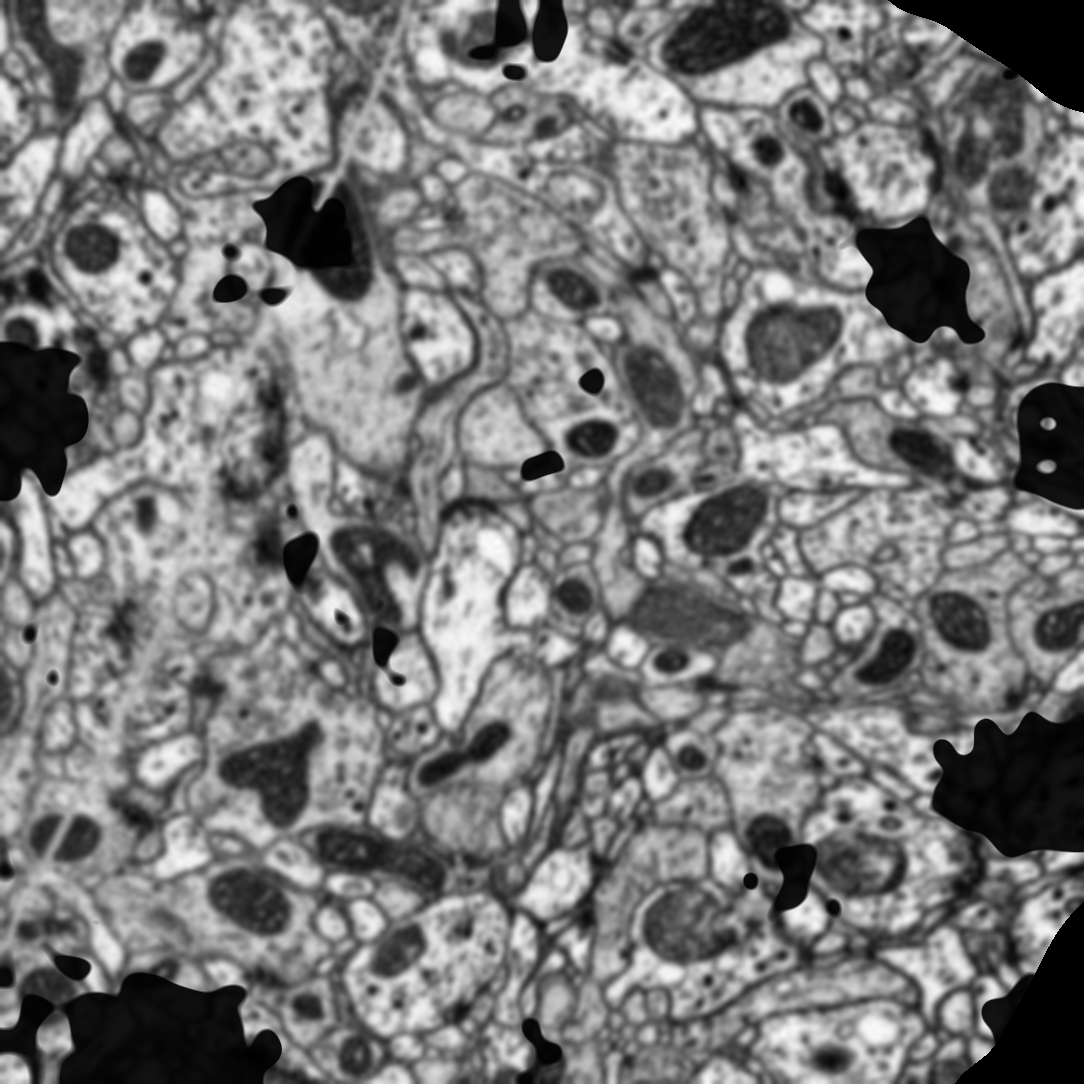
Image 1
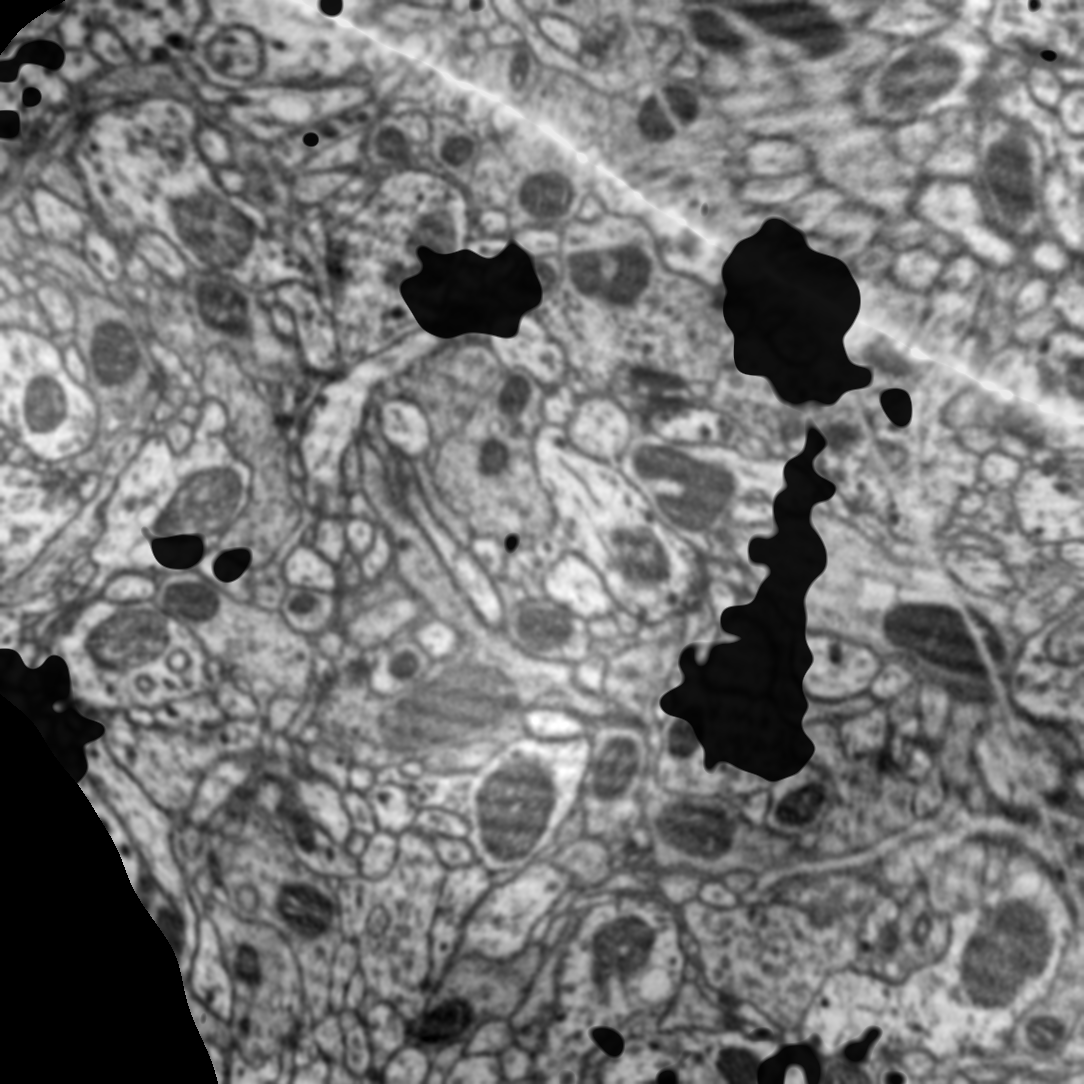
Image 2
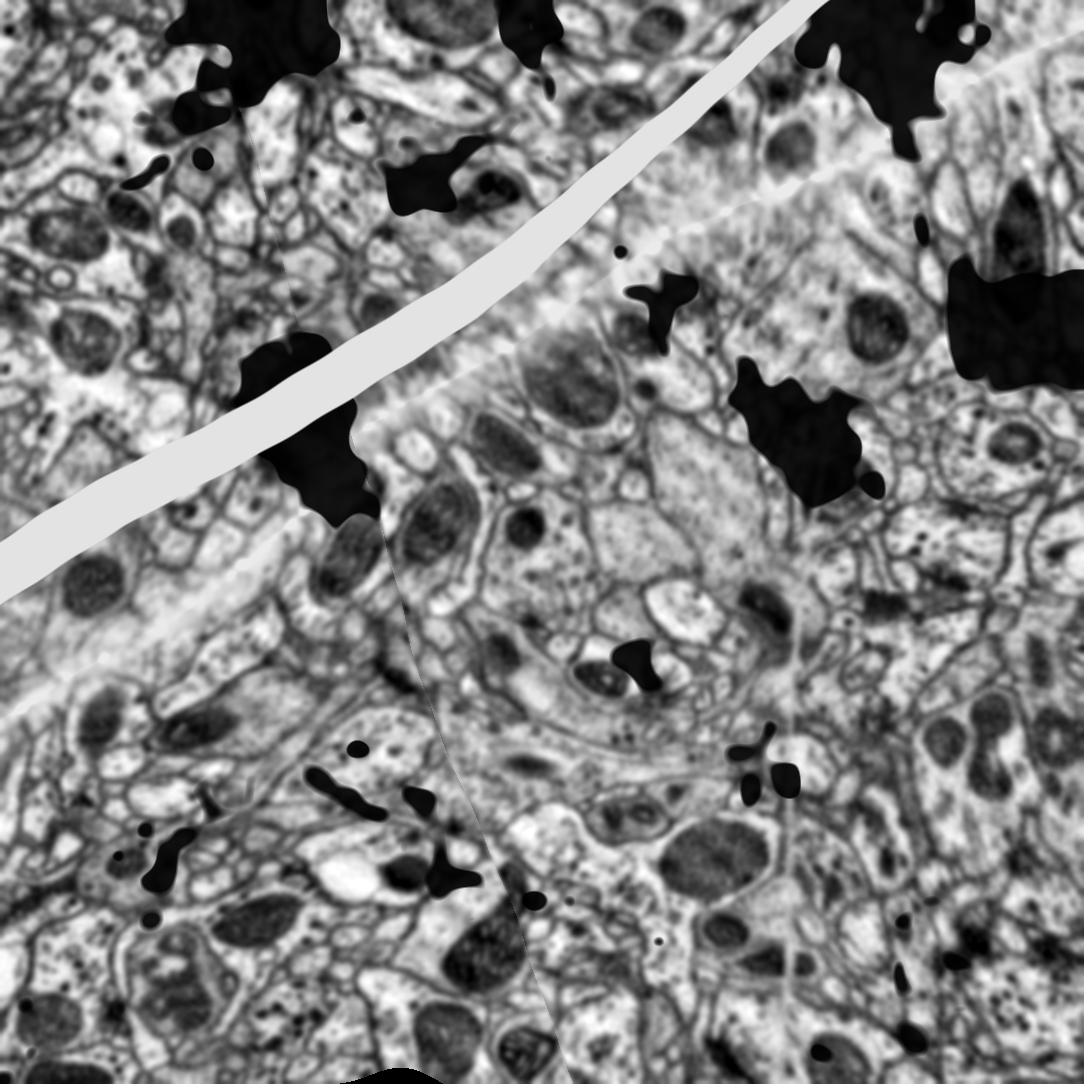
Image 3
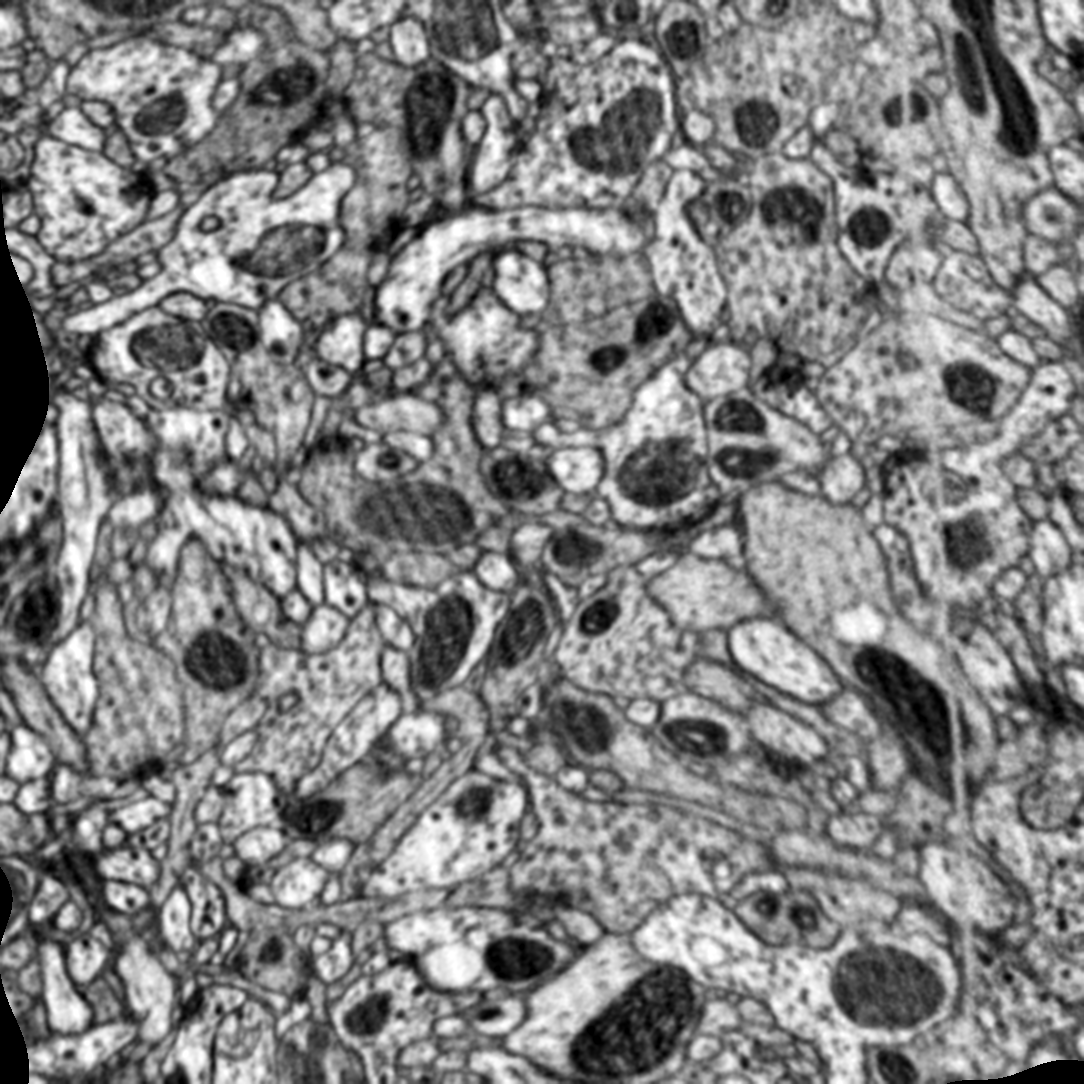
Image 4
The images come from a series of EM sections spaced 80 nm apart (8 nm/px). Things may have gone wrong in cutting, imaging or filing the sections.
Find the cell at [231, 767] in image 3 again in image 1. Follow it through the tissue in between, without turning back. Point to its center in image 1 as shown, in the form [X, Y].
[894, 401]

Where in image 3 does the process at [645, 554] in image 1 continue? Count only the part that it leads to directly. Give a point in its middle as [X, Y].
[417, 449]

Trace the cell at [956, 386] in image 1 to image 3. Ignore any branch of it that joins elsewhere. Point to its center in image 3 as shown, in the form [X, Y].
[166, 798]

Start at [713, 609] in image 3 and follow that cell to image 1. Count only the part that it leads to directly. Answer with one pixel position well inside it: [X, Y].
[439, 339]

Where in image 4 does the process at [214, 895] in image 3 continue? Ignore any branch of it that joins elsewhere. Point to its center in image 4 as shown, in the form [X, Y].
[334, 965]

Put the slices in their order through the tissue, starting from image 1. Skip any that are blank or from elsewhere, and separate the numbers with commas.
1, 2, 4, 3

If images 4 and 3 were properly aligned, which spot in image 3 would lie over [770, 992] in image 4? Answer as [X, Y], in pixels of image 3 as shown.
[602, 876]

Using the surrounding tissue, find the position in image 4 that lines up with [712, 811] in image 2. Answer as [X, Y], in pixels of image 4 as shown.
[587, 703]

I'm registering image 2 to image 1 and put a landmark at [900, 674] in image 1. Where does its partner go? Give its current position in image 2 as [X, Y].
[280, 812]

